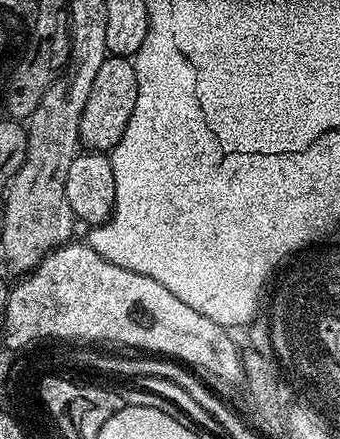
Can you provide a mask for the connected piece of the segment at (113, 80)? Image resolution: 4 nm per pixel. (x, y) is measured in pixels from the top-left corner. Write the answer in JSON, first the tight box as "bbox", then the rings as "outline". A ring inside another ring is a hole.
{"bbox":[78,56,136,152],"outline":[[[107,56],[104,64],[100,64],[100,72],[92,80],[92,90],[88,92],[88,102],[84,104],[84,112],[80,116],[80,132],[78,137],[81,145],[90,152],[109,152],[124,136],[124,128],[128,128],[128,120],[132,116],[132,108],[136,108],[136,72],[134,63],[126,56]]]}

